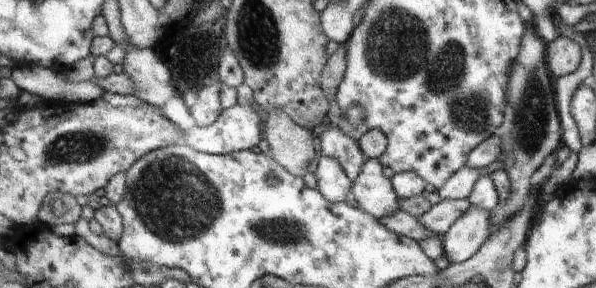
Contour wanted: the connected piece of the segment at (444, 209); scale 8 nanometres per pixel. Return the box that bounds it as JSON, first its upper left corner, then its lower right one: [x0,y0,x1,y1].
[418,199,472,236]

